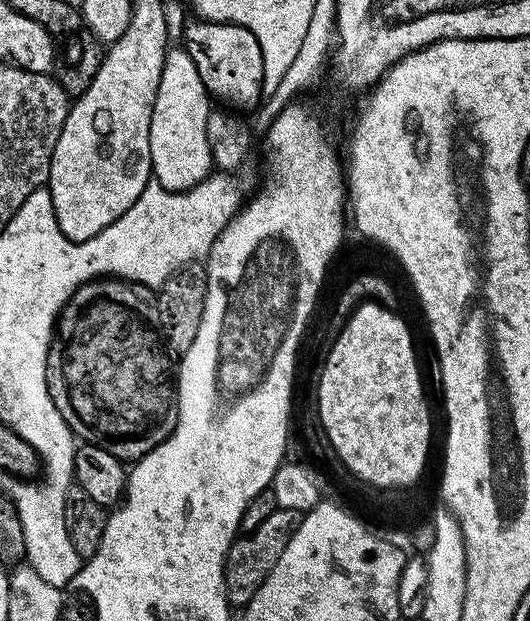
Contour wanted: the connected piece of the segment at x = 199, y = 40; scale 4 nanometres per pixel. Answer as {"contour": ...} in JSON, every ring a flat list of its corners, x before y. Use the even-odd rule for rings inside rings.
{"contour":[[193,20,185,30,184,50,199,68,206,92,214,99,226,102,226,107,253,106,263,98,263,52,259,40,246,36,241,27]]}

